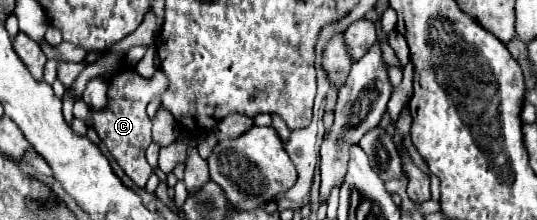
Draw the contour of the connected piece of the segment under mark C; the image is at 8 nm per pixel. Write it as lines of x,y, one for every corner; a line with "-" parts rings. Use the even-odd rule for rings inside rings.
126,68
110,80
110,104
106,112
92,114
86,120
86,124
92,124
96,128
100,140
108,146
110,154
118,160
124,172
140,188
144,188
148,176
152,174
152,168
146,160
146,148
152,142
152,120
146,114
146,106
152,98
160,98
162,92
166,92
166,88
168,88
168,78
162,70
156,70
152,78
144,78
136,70

